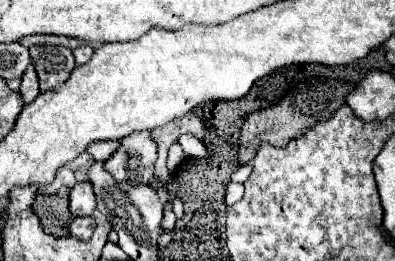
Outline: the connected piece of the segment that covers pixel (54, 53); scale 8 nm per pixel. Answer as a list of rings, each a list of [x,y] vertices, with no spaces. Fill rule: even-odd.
[[[32,46],[30,56],[40,78],[40,92],[58,88],[76,66],[72,50],[62,46]]]

